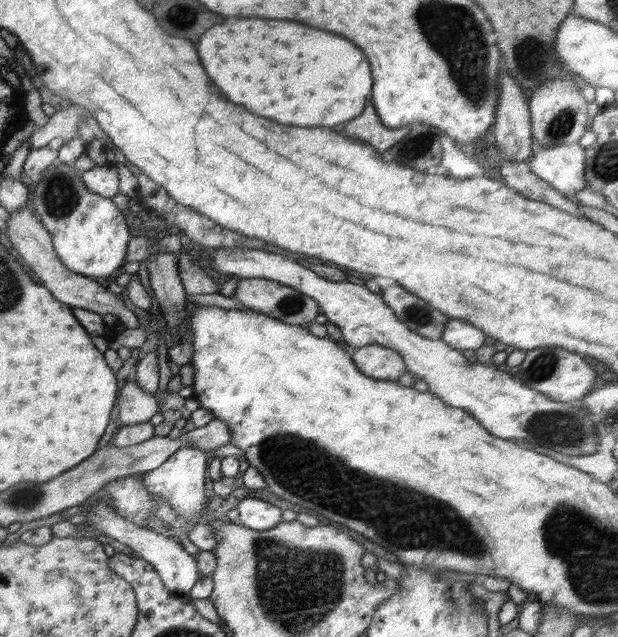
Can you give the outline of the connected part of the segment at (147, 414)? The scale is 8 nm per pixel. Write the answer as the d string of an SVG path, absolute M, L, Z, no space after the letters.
M127 381L121 389L118 399L119 422L125 425L148 422L152 416L161 412L158 400L152 394L144 392L134 381Z

